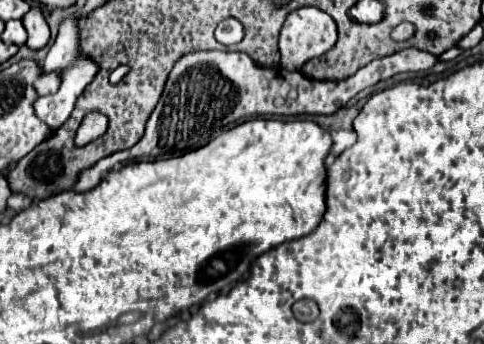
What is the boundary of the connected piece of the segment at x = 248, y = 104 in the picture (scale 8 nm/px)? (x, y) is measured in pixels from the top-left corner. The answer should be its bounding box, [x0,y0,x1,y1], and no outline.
[76,49,438,191]

